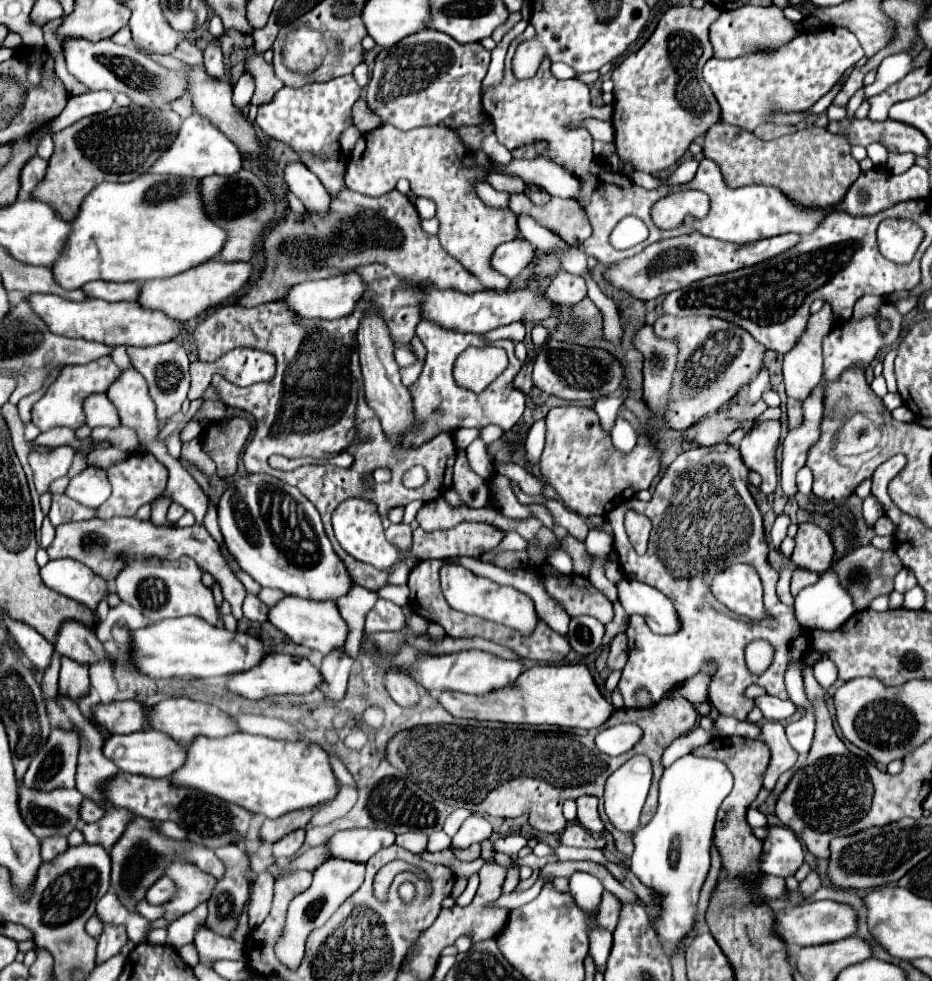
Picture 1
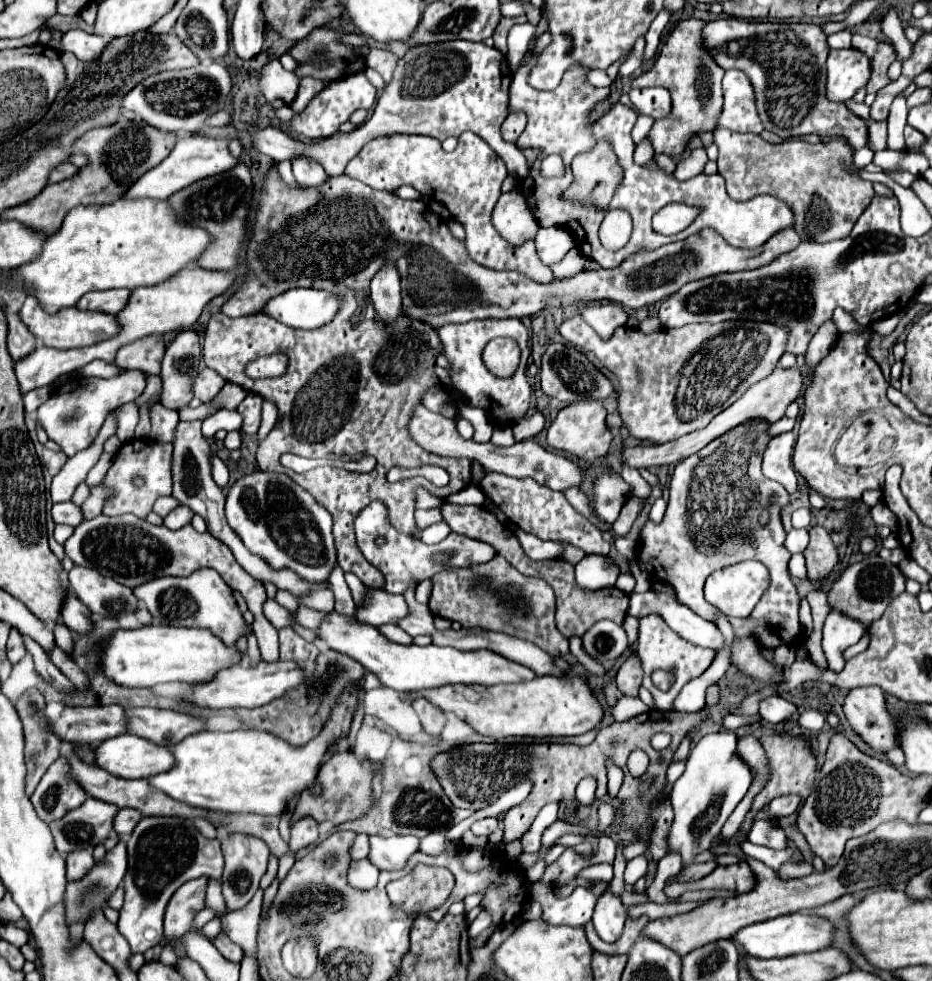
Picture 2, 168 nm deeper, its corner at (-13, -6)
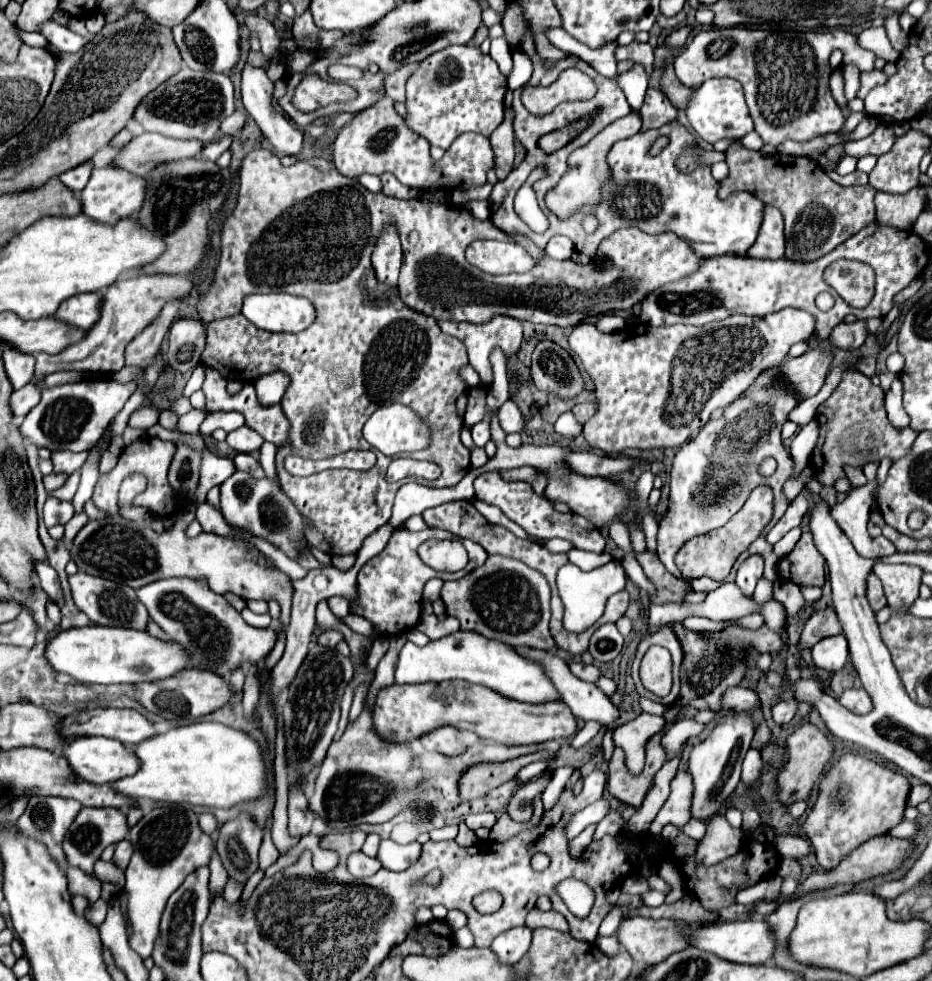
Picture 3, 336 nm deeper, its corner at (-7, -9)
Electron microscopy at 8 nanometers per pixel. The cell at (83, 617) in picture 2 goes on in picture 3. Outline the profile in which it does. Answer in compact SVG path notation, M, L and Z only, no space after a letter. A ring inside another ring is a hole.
M36 564L36 574L38 574L40 586L42 586L42 590L48 594L50 602L62 606L62 604L64 604L64 592L62 592L62 588L60 588L56 570L54 570L52 566L48 566L48 564Z

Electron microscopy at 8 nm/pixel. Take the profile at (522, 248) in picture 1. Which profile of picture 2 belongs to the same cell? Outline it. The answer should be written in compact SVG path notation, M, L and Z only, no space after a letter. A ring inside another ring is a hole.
M566 227L540 229L536 235L536 249L544 265L558 263L572 247L576 247L574 233Z

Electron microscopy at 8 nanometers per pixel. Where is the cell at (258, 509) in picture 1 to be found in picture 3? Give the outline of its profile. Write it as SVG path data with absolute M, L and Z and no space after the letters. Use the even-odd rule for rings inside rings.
M234 472L220 486L220 510L230 526L240 528L256 538L268 540L292 560L298 560L306 550L306 530L312 528L312 520L308 520L296 508L296 504L284 494L276 480L256 480L248 472Z

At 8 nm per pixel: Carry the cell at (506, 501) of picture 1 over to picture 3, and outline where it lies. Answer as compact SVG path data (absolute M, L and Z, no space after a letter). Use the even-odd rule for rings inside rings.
M484 472L474 480L474 490L476 490L476 500L498 506L512 522L516 522L528 534L532 534L536 538L562 538L562 540L568 540L570 544L574 544L574 548L590 550L596 554L602 554L606 548L606 540L594 524L586 522L578 514L572 514L572 512L562 514L562 512L554 510L552 502L544 496L534 494L534 490L528 482L504 482L498 476L498 472Z

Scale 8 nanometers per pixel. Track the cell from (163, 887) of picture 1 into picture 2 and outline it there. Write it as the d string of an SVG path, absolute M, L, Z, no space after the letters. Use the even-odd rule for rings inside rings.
M198 877L188 883L184 883L170 899L164 915L164 937L166 943L174 949L178 959L186 957L186 951L182 947L182 937L196 931L194 929L194 917L198 911L202 911L204 897L206 897L206 883L208 877Z

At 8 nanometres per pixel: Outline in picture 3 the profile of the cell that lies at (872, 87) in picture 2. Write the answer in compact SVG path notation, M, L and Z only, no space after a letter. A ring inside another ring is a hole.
M880 70L862 72L862 88L860 88L860 94L858 94L858 98L866 98L866 94L868 94L872 88L876 88L876 86L884 84L886 80L888 80L888 76L886 76L884 72L880 72Z

